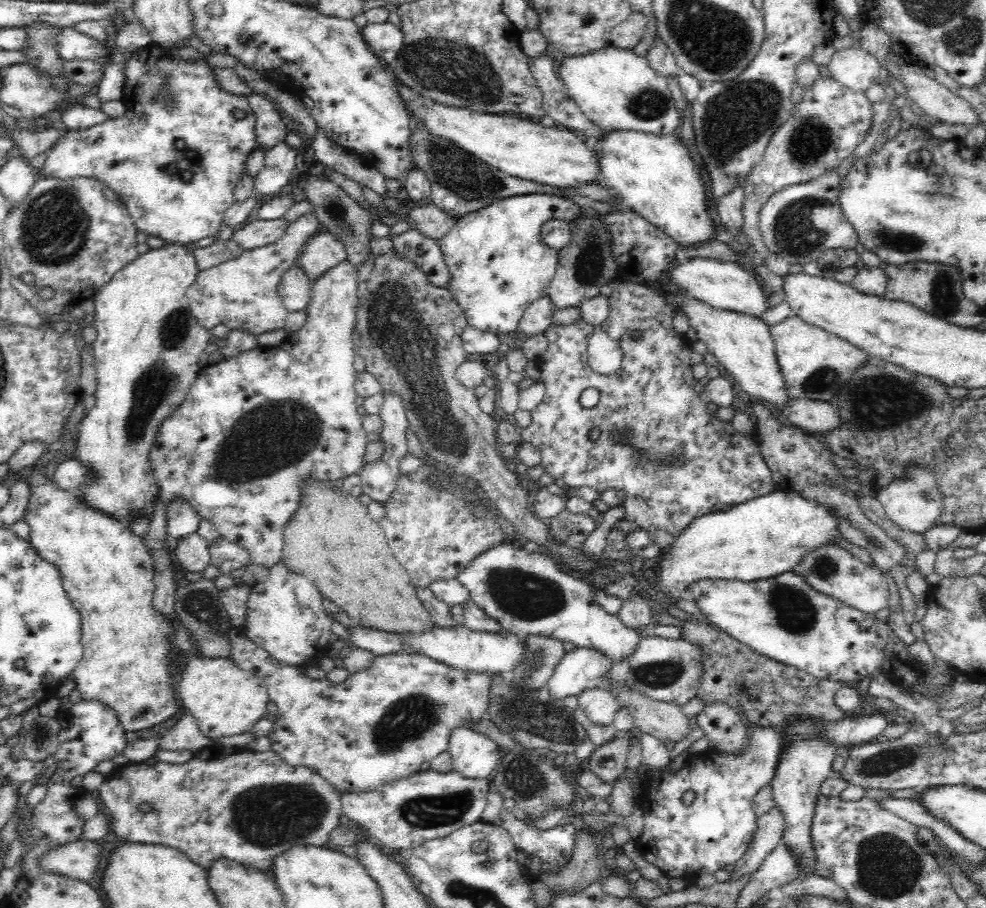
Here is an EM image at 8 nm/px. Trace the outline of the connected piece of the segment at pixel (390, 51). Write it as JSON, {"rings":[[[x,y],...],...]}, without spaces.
{"rings":[[[386,21],[381,23],[366,23],[361,28],[361,37],[386,66],[393,62],[398,56],[398,51],[402,48],[402,31]]]}

